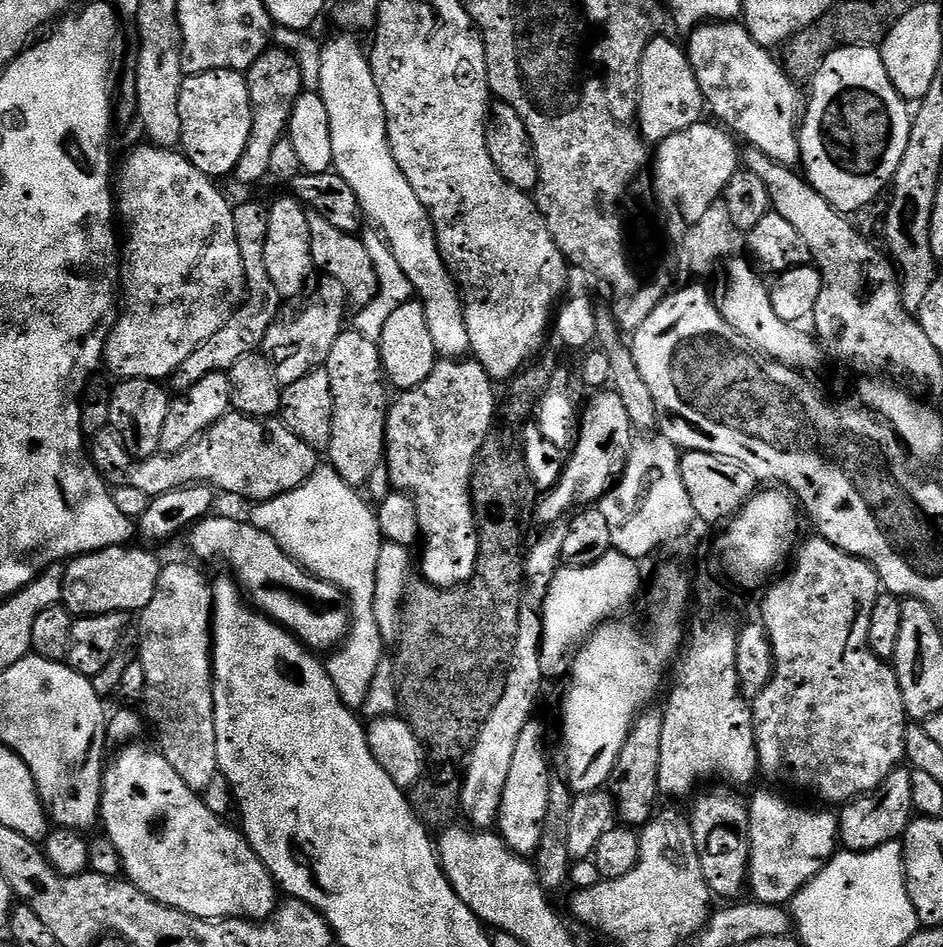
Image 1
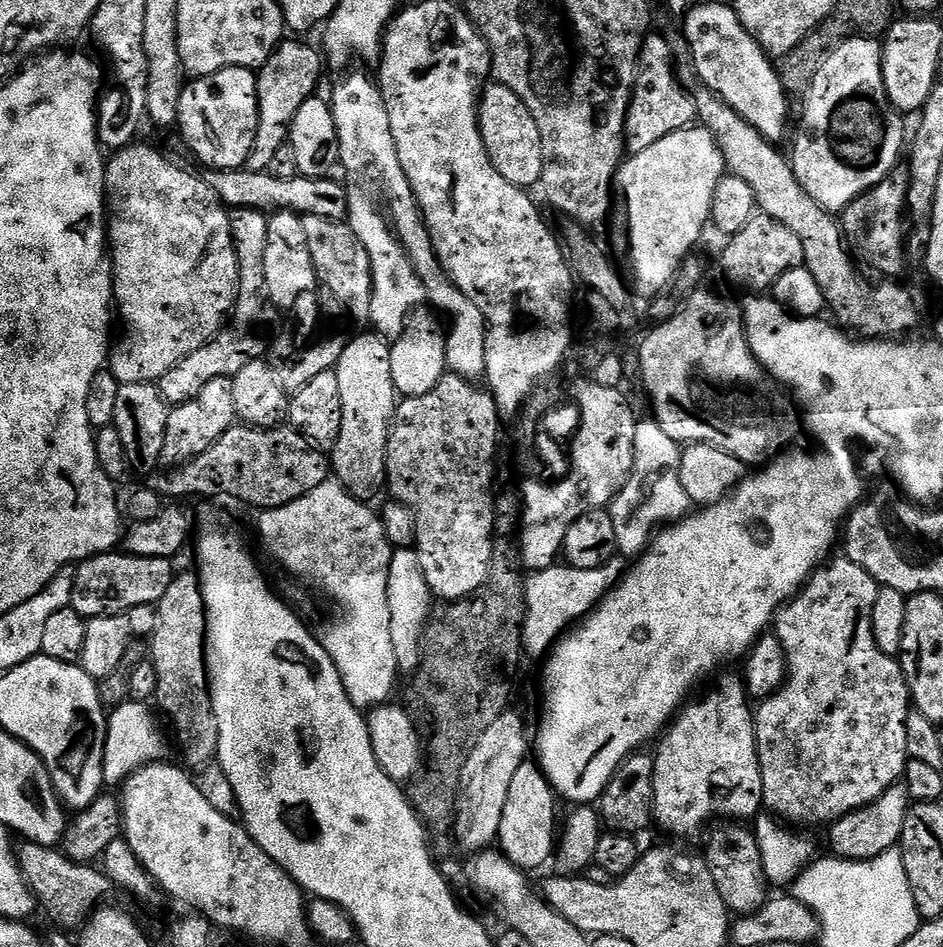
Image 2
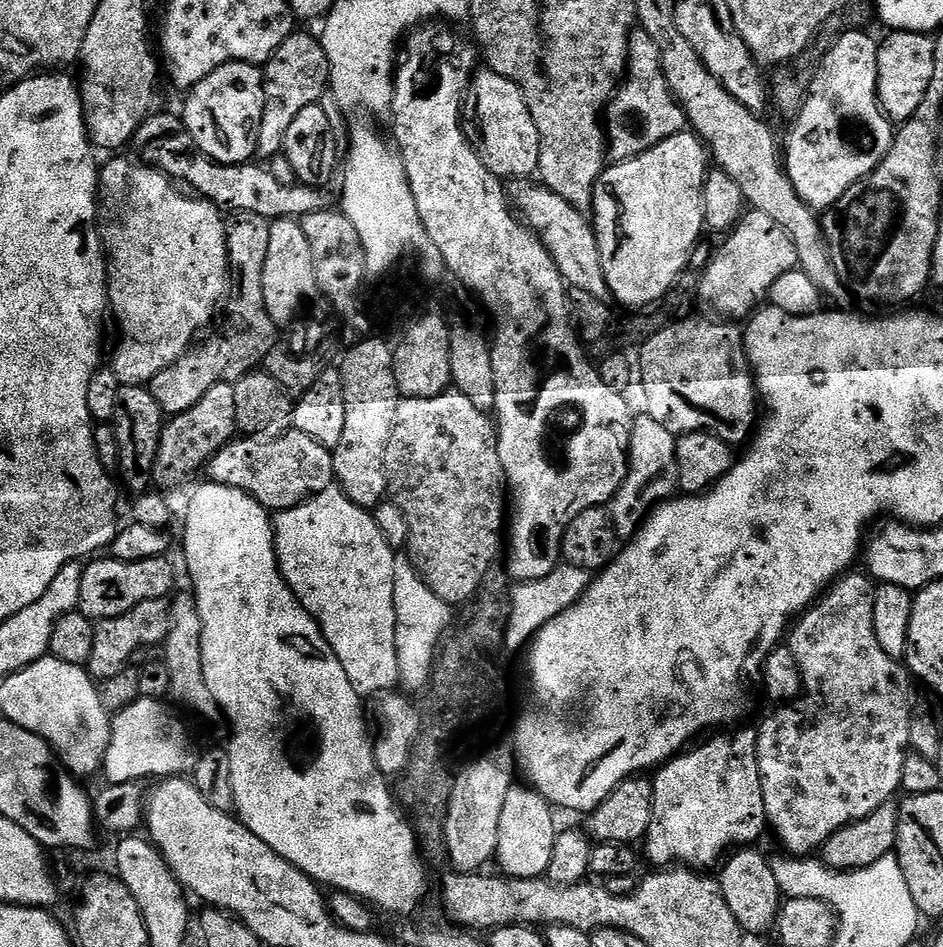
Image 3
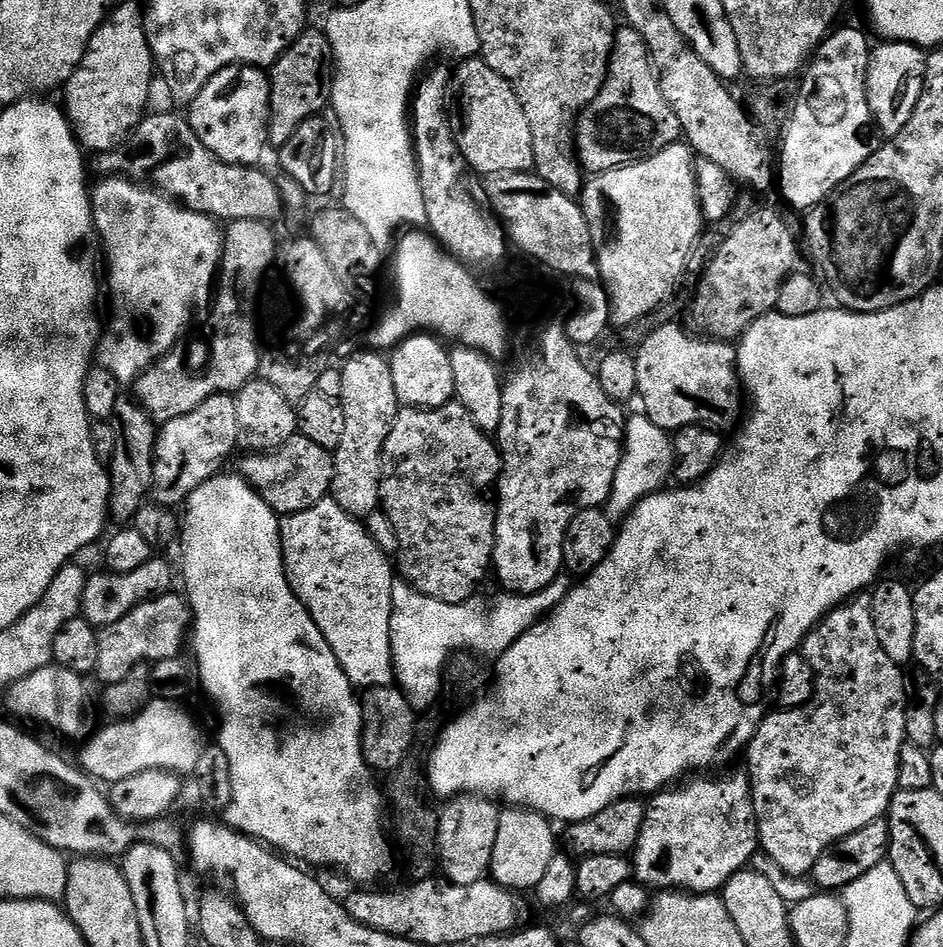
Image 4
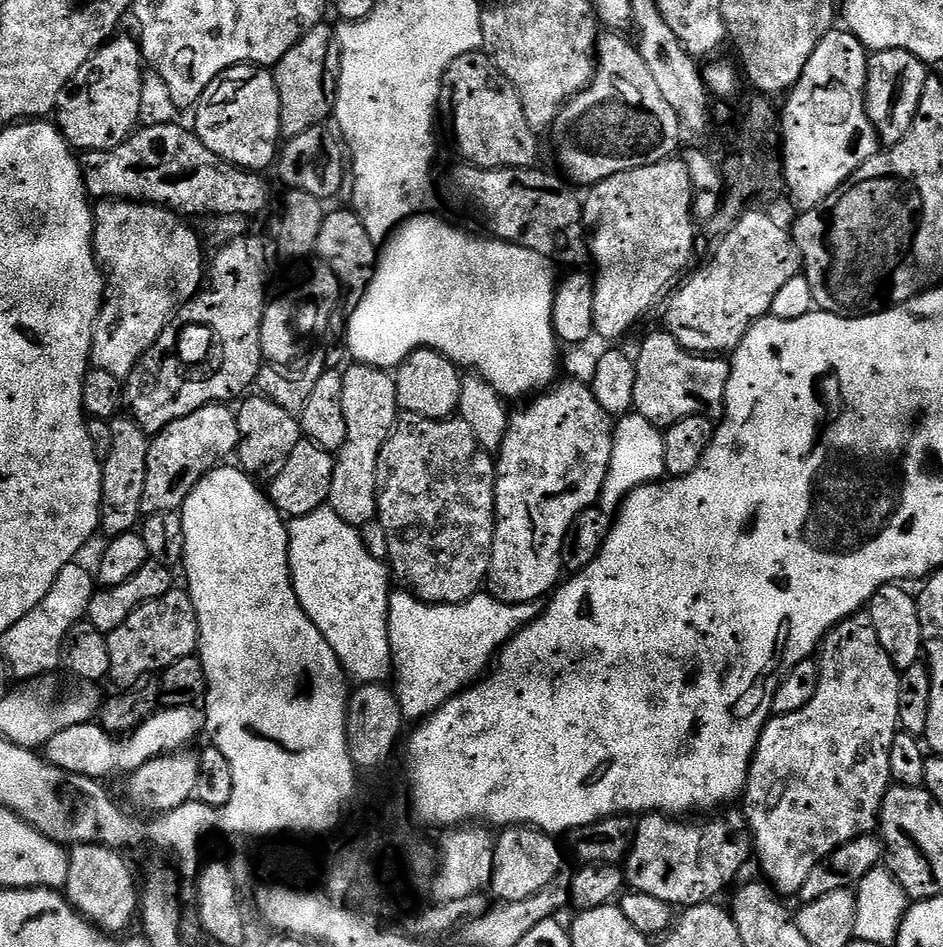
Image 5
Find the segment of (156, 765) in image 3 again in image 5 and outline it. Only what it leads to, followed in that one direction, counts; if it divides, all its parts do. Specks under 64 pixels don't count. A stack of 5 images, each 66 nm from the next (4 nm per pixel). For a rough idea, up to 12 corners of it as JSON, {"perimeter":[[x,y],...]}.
{"perimeter":[[199,707],[166,708],[115,744],[99,723],[54,734],[49,764],[105,778],[187,749]]}

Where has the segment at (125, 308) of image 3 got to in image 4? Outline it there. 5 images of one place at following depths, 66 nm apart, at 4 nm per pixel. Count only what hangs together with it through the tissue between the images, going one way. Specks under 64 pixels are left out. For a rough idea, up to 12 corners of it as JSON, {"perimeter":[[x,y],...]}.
{"perimeter":[[122,176],[91,189],[121,386],[214,296],[222,232]]}

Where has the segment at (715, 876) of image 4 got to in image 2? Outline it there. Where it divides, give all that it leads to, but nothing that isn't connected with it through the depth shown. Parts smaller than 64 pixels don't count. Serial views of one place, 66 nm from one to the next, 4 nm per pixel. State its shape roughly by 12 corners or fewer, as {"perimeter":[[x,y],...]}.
{"perimeter":[[743,679],[693,699],[654,752],[654,824],[696,836],[764,808]]}

